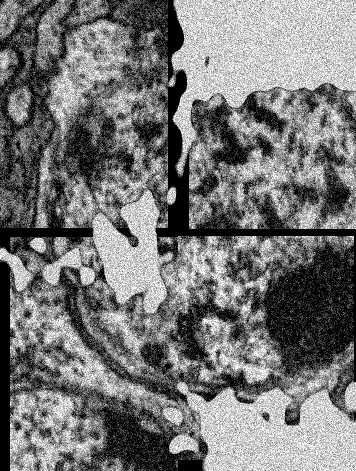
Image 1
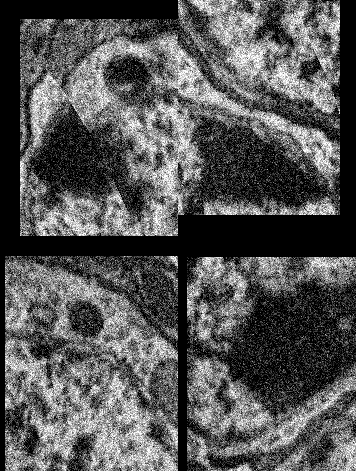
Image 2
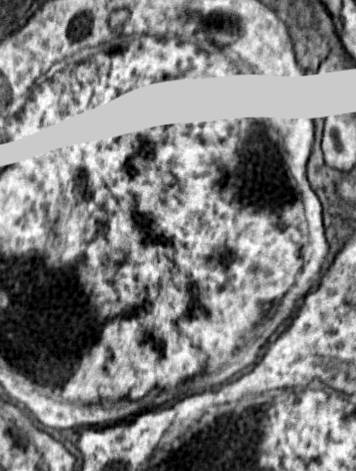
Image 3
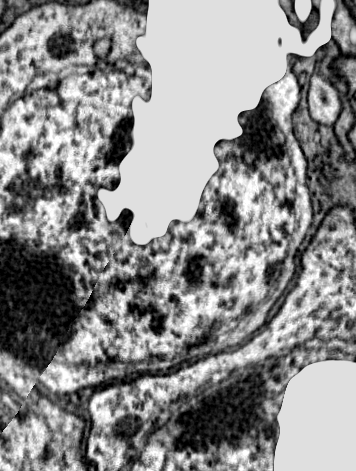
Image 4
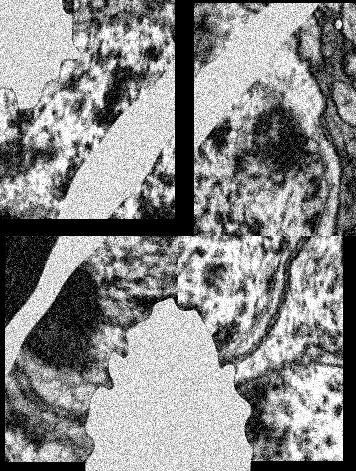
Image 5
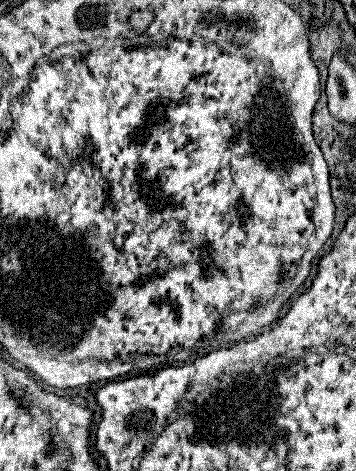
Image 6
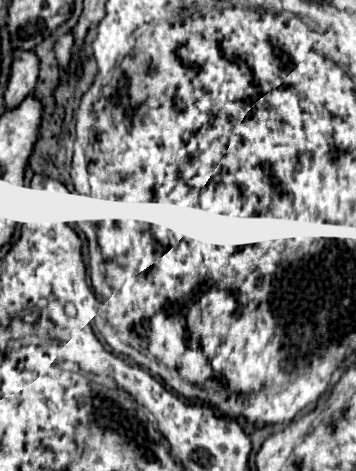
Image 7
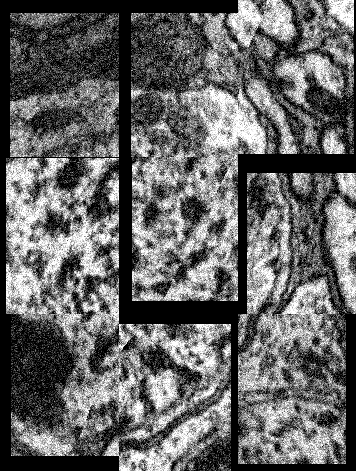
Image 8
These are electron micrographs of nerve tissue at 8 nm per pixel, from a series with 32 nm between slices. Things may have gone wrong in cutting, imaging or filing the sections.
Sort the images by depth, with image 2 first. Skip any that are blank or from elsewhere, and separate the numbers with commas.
2, 3, 6, 4, 5, 1, 7, 8

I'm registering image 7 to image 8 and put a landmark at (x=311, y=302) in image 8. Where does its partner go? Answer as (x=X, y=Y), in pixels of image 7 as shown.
(x=45, y=233)

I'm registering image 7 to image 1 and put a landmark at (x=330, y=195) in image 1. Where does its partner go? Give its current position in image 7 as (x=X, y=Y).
(x=328, y=154)

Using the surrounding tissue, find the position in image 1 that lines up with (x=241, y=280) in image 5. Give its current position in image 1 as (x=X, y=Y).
(x=135, y=303)

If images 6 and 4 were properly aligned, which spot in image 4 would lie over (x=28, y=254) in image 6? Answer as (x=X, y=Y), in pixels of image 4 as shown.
(x=3, y=266)

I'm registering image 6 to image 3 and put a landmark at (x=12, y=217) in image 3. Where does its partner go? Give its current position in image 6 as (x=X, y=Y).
(x=23, y=182)

